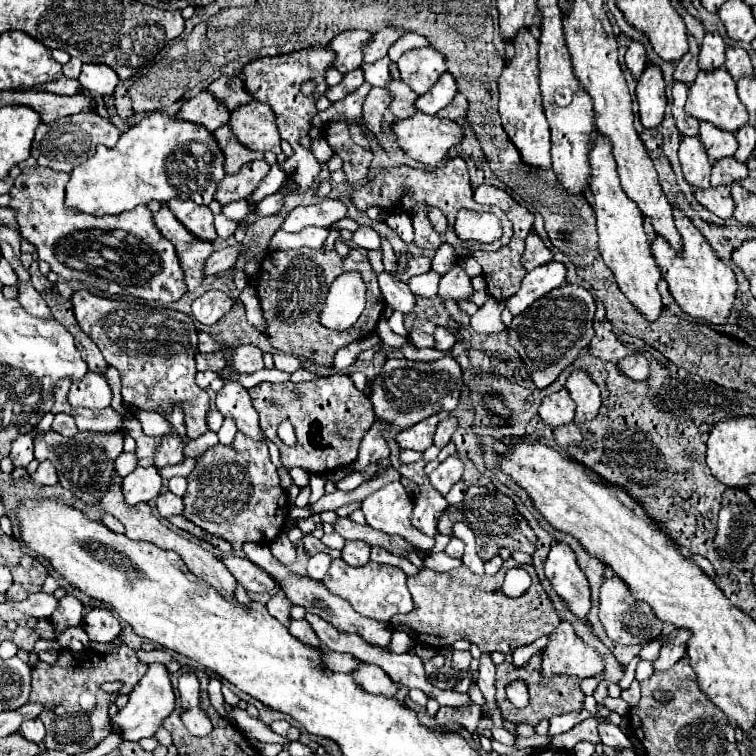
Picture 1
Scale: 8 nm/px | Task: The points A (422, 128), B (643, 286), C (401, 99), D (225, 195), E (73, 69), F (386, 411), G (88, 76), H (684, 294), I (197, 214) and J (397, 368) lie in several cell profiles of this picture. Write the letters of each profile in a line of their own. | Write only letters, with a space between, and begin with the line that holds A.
A
B
C
D
E
F J
G
H
I

